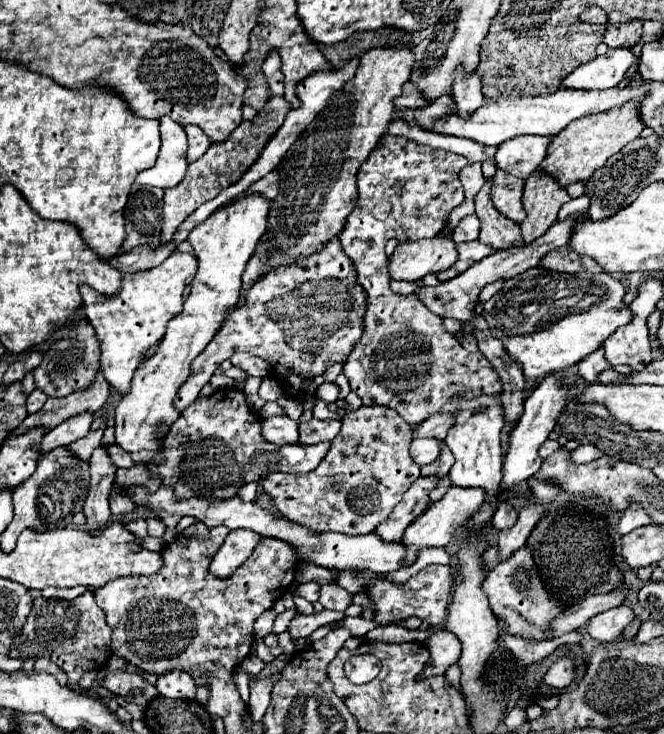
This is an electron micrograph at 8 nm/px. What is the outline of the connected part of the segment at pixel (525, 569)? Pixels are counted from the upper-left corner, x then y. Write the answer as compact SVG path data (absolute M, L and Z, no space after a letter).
M524 545L516 553L512 553L508 559L500 561L486 577L484 581L484 593L490 599L492 611L506 621L506 631L514 637L530 639L530 641L544 641L550 637L550 621L558 617L568 605L560 603L558 599L552 599L548 589L544 587L544 581L538 573L538 567L534 563L532 551Z

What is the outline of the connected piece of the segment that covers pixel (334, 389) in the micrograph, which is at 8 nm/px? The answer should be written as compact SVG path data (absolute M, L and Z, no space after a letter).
M322 383L316 391L316 395L324 401L324 403L334 403L338 399L338 393L340 393L340 387L336 383Z

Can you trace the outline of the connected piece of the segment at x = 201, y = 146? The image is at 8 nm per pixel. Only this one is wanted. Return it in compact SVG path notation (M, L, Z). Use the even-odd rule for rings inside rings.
M184 127L184 129L186 129L186 135L188 135L188 155L186 155L186 159L188 159L188 163L192 163L208 151L210 141L204 133L198 131L200 127Z

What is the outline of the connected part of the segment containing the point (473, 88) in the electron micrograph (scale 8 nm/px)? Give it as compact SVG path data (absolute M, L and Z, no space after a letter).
M456 69L456 113L464 119L472 115L476 109L484 105L484 97L480 93L480 77L476 73L466 75L462 69Z

